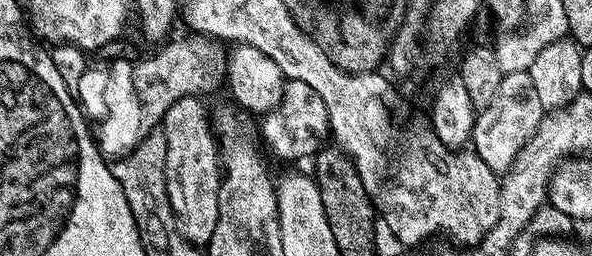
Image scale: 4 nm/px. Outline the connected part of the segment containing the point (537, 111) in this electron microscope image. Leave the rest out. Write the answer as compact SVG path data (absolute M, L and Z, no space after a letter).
M515 69L504 74L495 107L476 116L471 138L475 152L496 174L511 168L526 144L535 135L544 109L535 89L530 72Z

